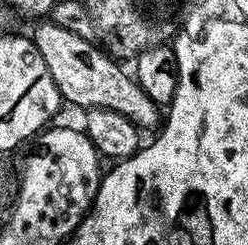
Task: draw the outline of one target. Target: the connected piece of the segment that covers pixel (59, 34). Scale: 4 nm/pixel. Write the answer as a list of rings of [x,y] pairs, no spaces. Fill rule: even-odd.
[[[48,20],[38,21],[36,26],[37,31],[31,34],[33,43],[43,56],[43,64],[47,64],[47,72],[51,72],[51,80],[68,105],[70,102],[80,108],[107,108],[111,112],[119,112],[142,131],[158,125],[159,106],[147,96],[136,77],[131,76],[130,71],[128,74],[122,63],[99,48],[96,41],[75,36],[75,32],[67,32],[67,28],[59,28],[59,24]]]

